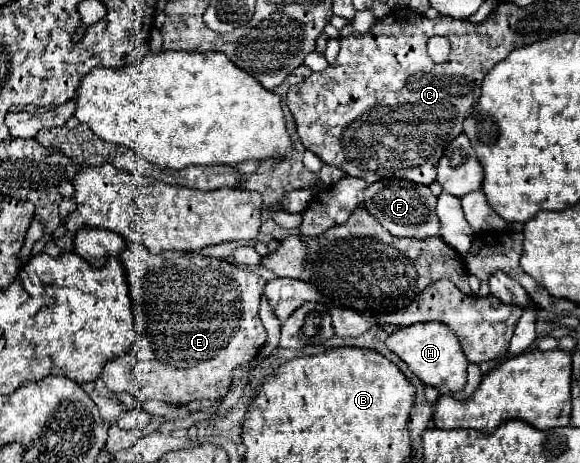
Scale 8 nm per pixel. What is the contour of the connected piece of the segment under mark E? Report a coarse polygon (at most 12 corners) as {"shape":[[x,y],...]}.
{"shape":[[125,247],[137,341],[113,393],[221,399],[267,339],[267,281]]}

